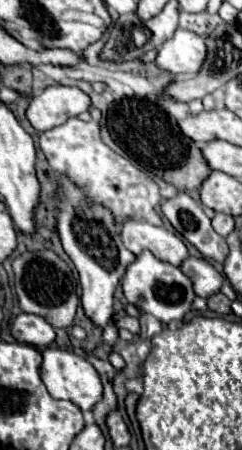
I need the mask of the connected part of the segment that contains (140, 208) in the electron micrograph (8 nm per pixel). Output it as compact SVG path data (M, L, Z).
M79 117L67 119L63 125L57 125L41 133L39 147L55 173L65 173L75 185L85 189L93 199L111 207L117 221L143 219L153 225L161 225L161 217L155 213L155 207L161 199L159 187L131 161L117 155L101 141L97 117L89 123L81 121Z

